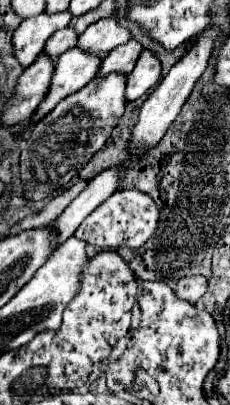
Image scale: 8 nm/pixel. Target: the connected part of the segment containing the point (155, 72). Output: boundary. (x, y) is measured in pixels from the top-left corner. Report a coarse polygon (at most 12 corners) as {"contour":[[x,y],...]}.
{"contour":[[142,51],[128,75],[126,99],[148,93],[162,75],[152,51]]}

